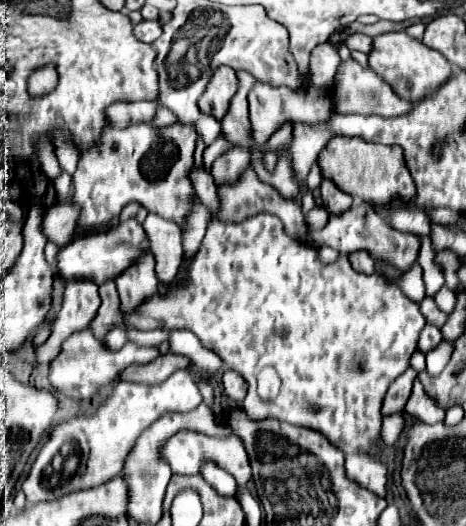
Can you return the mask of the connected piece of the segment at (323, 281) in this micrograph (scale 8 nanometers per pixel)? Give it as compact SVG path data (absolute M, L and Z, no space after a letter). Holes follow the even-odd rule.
M259 213L257 217L249 217L247 221L237 223L237 225L225 225L223 223L223 229L221 231L211 231L209 229L207 235L203 237L203 243L201 243L197 255L191 261L191 267L189 267L189 287L185 287L185 289L171 289L163 297L155 295L155 297L145 299L135 311L123 313L123 323L127 327L135 327L135 329L141 329L141 331L147 331L147 329L167 329L167 331L173 331L173 329L189 329L189 331L193 331L199 337L199 341L203 343L203 347L207 347L213 353L217 353L227 367L231 367L233 371L237 371L239 375L243 375L243 379L249 383L249 391L247 391L247 397L243 401L243 409L245 409L245 413L247 413L249 419L253 419L253 421L277 419L277 421L283 421L283 423L289 423L289 425L299 425L299 427L315 429L315 431L323 433L338 448L343 448L343 453L347 453L347 455L349 453L357 453L359 449L361 449L361 453L369 453L373 441L379 435L379 429L381 429L381 405L383 405L383 397L385 397L391 381L395 381L409 367L409 359L417 351L419 335L421 335L421 331L423 331L423 327L427 323L425 317L423 317L423 313L421 313L421 309L419 309L419 303L411 301L395 283L387 281L381 271L377 275L377 269L379 267L375 265L375 273L373 275L357 273L357 271L351 269L349 261L343 259L343 257L337 259L335 263L325 265L325 263L319 261L319 251L315 247L305 245L301 241L295 241L295 239L291 239L283 231L283 223L279 221L279 217L275 217L271 213ZM263 367L273 367L277 371L279 379L281 379L279 395L275 399L271 399L271 401L263 401L257 395L257 373ZM293 393L297 393L297 409L299 409L297 417L295 417L295 409L293 409L293 405L295 405L293 403Z

